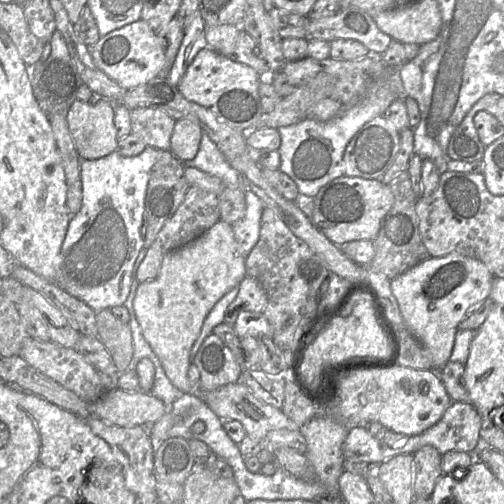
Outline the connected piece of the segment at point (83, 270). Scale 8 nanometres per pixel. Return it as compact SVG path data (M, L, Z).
M146 148L136 156L125 157L118 151L95 160L81 160L82 205L72 216L57 257L54 283L69 295L81 300L95 313L124 305L131 287L134 263L144 245L146 211L145 196L150 172L157 158L157 149Z

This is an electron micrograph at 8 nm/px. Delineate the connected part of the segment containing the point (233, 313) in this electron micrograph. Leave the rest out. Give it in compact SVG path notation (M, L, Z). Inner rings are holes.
M245 276L239 284L239 291L227 307L224 323L233 326L241 312L260 313L267 305L267 295L260 283L253 277Z

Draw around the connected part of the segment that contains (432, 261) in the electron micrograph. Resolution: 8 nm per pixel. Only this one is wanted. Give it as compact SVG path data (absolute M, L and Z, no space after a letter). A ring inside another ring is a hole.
M458 253L430 257L391 280L391 290L398 302L404 323L430 354L435 371L442 369L449 361L459 323L470 309L489 297L492 280L493 275L481 261Z

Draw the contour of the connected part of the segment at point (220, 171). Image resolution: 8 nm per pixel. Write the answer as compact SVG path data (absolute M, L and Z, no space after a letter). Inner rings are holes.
M202 131L199 150L192 160L181 161L185 167L195 167L221 179L224 187L242 187L240 176L234 170L208 134Z

